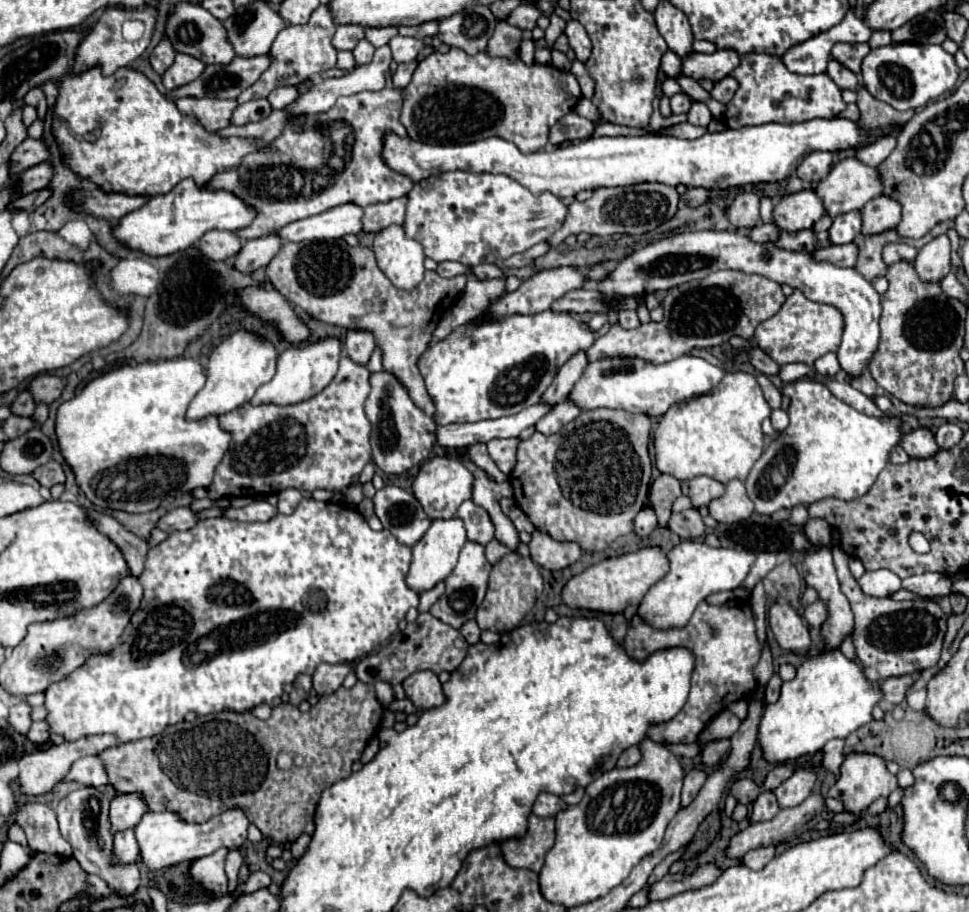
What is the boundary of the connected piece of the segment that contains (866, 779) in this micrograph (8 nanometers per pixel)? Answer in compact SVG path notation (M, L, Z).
M851 752L845 756L845 760L841 764L841 776L835 782L835 786L829 790L829 796L843 800L845 810L849 810L853 814L861 814L861 810L865 810L873 800L877 800L879 796L889 796L895 788L897 788L897 776L887 772L885 758L881 758L877 754Z

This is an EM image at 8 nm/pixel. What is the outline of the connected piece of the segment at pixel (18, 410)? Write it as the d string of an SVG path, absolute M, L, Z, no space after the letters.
M23 390L23 392L15 398L15 402L13 402L11 406L13 406L13 414L33 416L33 412L35 412L35 408L37 408L37 402L33 400L33 396L31 396L29 390Z

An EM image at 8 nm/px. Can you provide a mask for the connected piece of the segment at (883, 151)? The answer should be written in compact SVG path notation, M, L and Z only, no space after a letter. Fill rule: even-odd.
M887 134L887 136L883 136L883 138L879 138L877 142L863 146L863 148L857 152L857 158L861 158L865 164L879 166L879 164L893 152L895 146L897 146L897 136L895 136L895 134Z

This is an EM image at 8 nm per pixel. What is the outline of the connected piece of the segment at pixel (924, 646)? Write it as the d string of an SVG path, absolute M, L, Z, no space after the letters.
M833 546L833 560L837 576L841 582L841 592L849 598L855 616L853 644L857 648L857 658L869 666L869 678L889 678L903 676L911 672L921 672L937 664L941 656L943 636L947 630L947 616L933 600L915 602L895 602L891 598L873 598L863 594L857 580L849 572L849 556L841 546Z

